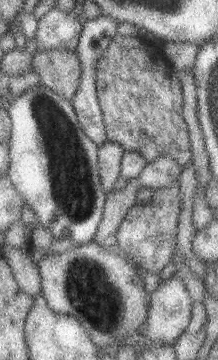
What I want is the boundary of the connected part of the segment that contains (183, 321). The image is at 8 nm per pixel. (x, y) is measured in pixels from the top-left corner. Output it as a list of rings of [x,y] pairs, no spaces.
[[[180,277],[163,278],[148,294],[147,315],[142,338],[148,344],[170,344],[183,333],[190,318],[192,299],[182,286]]]

